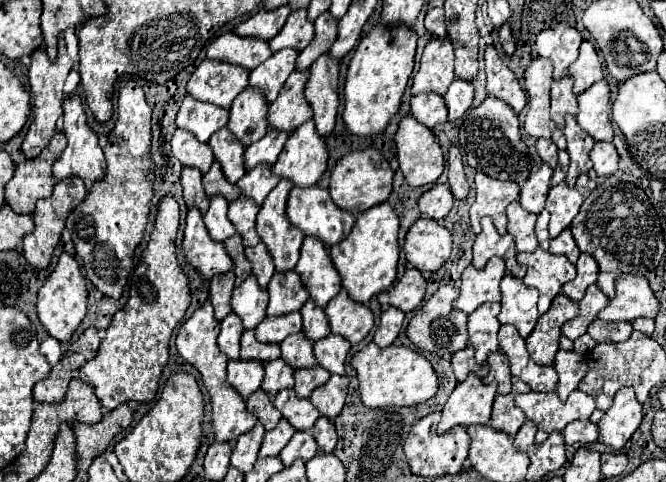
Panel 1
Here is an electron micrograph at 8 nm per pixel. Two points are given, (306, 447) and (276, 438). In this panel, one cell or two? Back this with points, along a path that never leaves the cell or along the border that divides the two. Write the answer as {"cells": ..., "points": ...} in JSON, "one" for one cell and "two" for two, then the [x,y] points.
{"cells":"two","points":[[279,456],[281,454],[281,451],[283,450],[283,447],[287,445],[289,439],[291,439],[291,437],[295,434],[296,430]]}

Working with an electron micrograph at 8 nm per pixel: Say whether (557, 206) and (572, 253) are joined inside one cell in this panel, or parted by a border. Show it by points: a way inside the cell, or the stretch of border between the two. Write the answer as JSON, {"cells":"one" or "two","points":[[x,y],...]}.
{"cells":"two","points":[[550,238],[558,237],[561,234],[561,231],[570,228]]}

